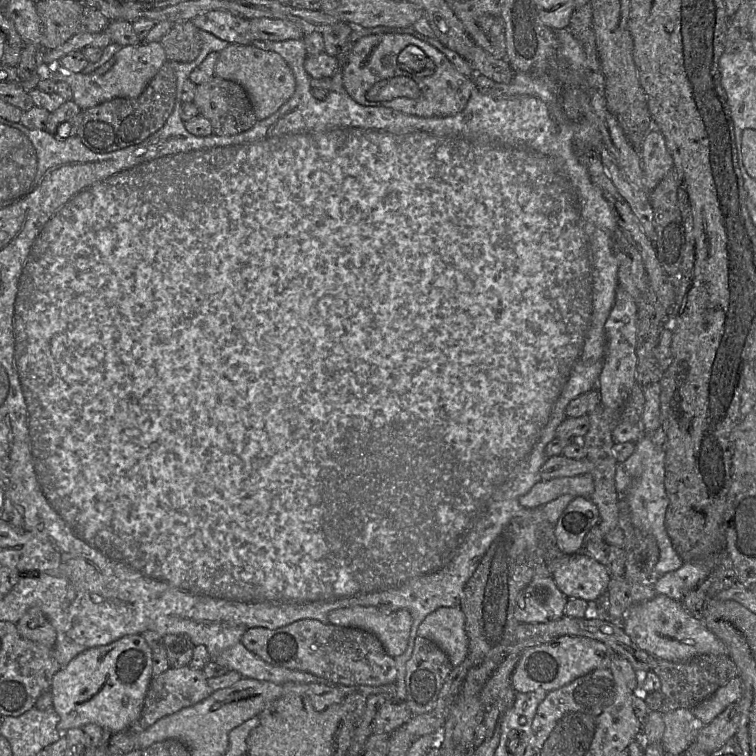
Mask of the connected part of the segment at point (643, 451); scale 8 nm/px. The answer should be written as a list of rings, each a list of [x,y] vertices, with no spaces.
[[[646,434],[636,443],[634,453],[624,462],[618,462],[615,473],[615,486],[628,509],[628,520],[636,528],[652,535],[659,548],[659,559],[654,568],[654,576],[660,577],[667,572],[680,568],[684,561],[673,548],[671,539],[665,528],[665,515],[669,505],[665,478],[665,451],[657,448]]]

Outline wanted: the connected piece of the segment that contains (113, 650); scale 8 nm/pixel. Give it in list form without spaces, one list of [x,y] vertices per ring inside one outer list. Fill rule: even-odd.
[[[140,634],[124,636],[110,644],[90,648],[60,668],[52,679],[53,708],[60,717],[57,729],[65,733],[71,728],[97,724],[103,729],[121,731],[141,719],[144,700],[153,678],[152,649]]]

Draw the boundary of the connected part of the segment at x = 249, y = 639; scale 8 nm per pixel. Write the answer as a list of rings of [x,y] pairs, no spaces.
[[[302,619],[278,629],[251,628],[242,636],[241,642],[248,650],[270,665],[308,672],[329,680],[333,685],[382,686],[395,684],[397,680],[394,658],[387,654],[374,634],[357,628],[323,624],[316,619]]]

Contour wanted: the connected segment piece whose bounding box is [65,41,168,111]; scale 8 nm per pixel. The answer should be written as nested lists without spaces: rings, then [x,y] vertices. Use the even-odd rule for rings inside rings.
[[[159,41],[125,46],[93,73],[66,71],[65,82],[72,88],[72,101],[85,111],[114,98],[139,97],[166,61],[164,48]]]

